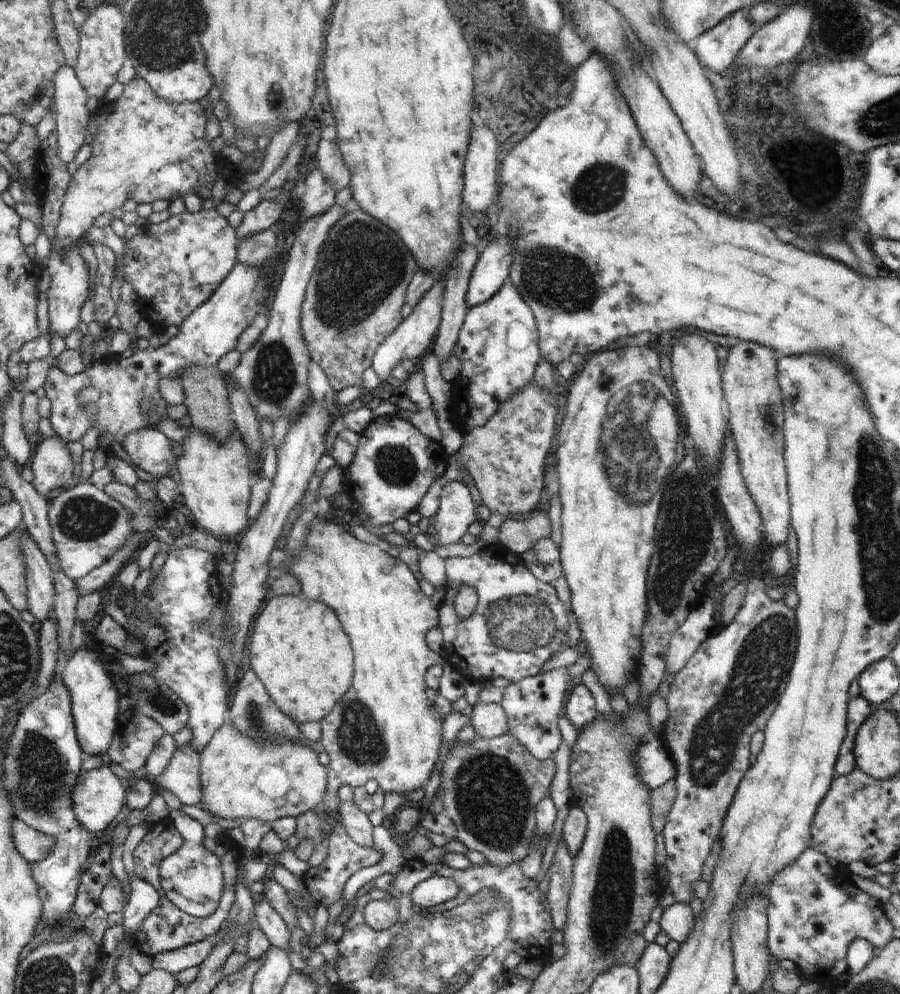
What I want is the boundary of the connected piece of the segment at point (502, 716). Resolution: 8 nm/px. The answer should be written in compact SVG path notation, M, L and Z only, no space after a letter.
M478 701L470 717L472 728L481 739L493 739L509 732L506 711L498 703Z

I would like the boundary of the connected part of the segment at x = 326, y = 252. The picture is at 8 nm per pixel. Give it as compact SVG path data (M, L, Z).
M360 208L348 211L330 229L317 262L306 285L299 320L309 357L324 371L335 391L362 386L362 372L371 367L376 349L404 320L400 310L405 303L406 288L419 266L408 248L404 248L404 242L388 226Z

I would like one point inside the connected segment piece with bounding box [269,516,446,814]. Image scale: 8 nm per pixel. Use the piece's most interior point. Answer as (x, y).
(385, 728)

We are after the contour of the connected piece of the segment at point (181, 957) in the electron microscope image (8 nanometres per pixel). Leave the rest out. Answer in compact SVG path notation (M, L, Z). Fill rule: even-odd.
M226 925L222 926L218 934L212 938L154 955L152 966L154 969L160 969L173 975L186 969L198 968L208 956L213 944L222 937L226 937Z

